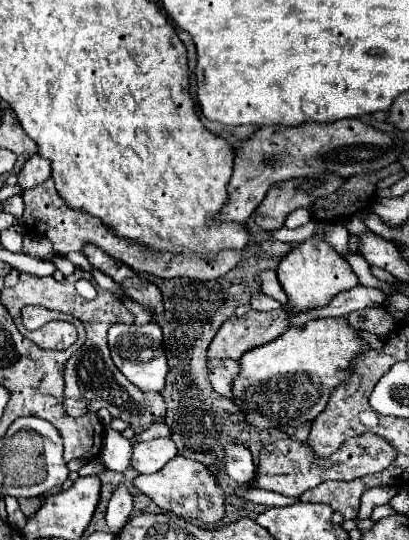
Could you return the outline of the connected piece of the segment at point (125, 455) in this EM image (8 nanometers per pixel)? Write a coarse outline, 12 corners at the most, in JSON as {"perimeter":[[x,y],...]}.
{"perimeter":[[107,427],[103,435],[103,463],[125,473],[131,441]]}

